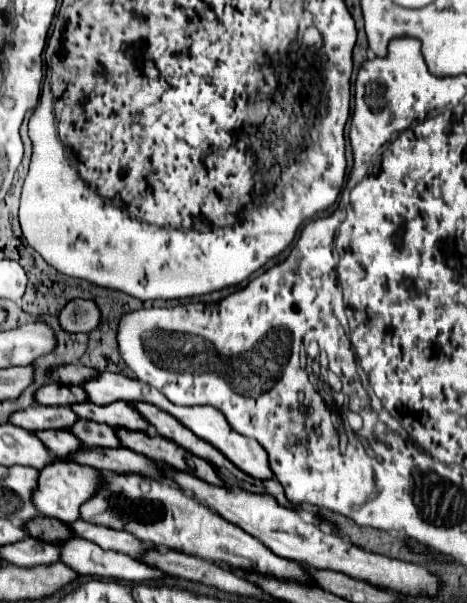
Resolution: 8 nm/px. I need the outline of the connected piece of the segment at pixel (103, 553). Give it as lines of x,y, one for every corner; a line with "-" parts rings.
72,538
62,546
62,562
74,568
82,576
102,576
102,578
118,578
128,582
148,582
162,580
168,574
160,568
148,566
142,560
126,556
124,552
102,550
98,544

